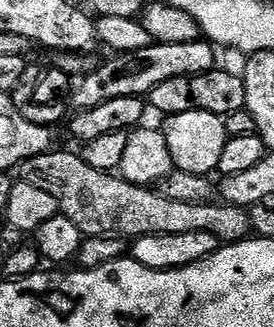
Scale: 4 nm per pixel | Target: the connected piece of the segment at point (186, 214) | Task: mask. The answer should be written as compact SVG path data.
M50 151L27 159L19 167L20 180L48 191L57 204L60 216L71 219L79 227L82 238L119 237L136 239L151 235L187 235L191 231L203 231L215 235L218 243L234 245L250 236L249 214L242 206L224 203L175 203L156 188L136 185L126 181L116 172L95 171L77 153Z

